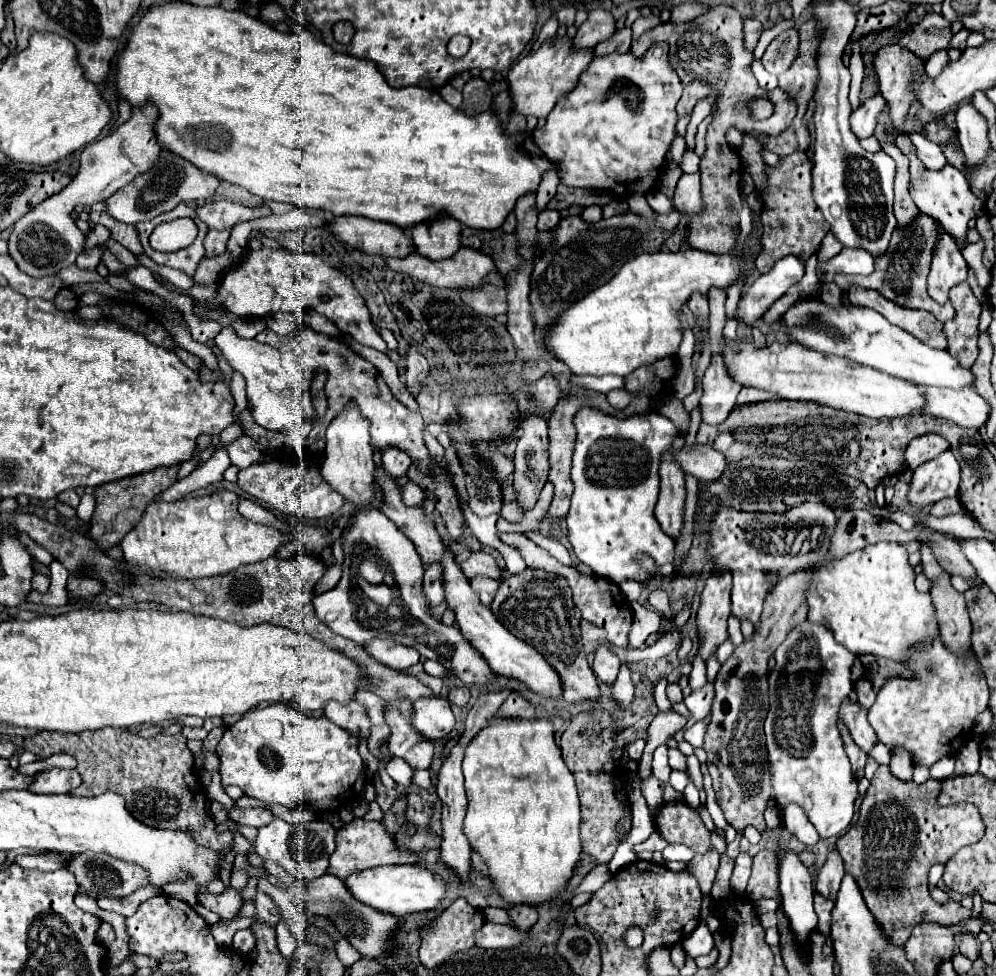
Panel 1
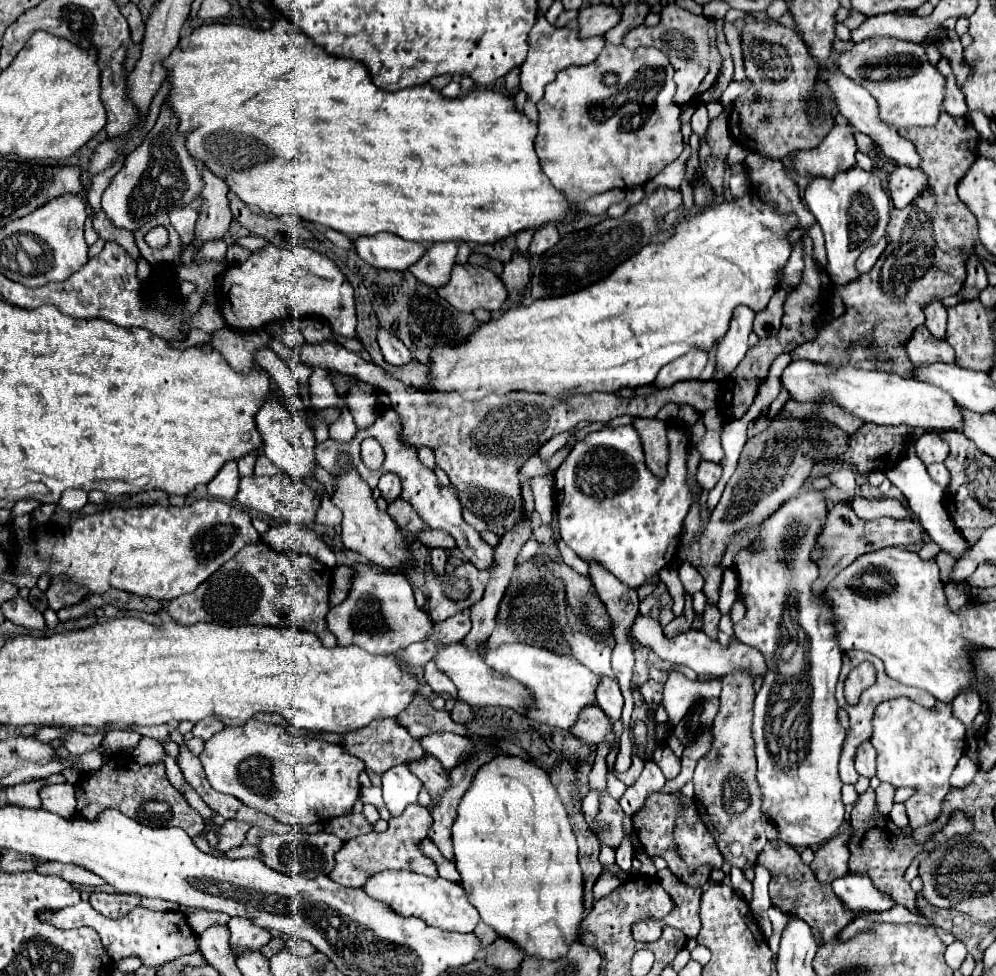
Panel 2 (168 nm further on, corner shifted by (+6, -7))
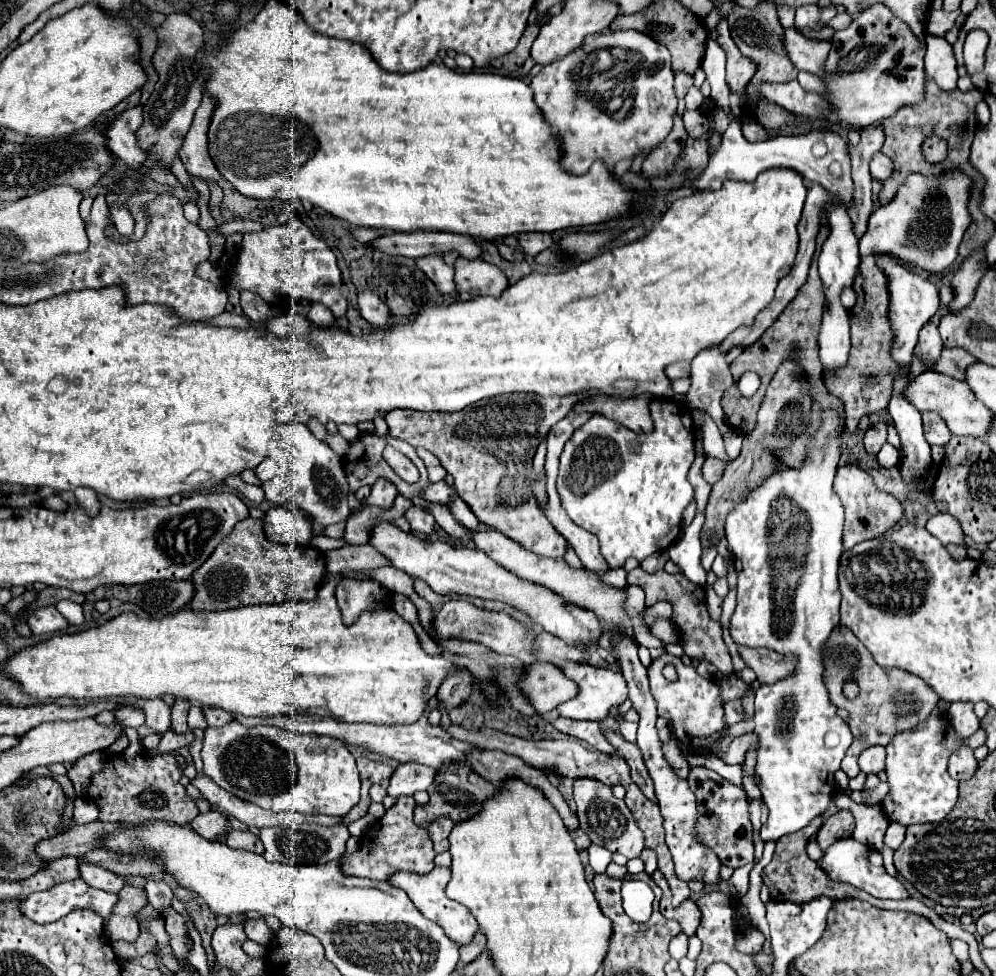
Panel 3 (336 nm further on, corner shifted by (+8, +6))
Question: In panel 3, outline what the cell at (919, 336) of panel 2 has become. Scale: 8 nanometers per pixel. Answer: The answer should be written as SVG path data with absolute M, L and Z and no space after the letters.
M955 347L955 349L943 349L941 353L941 359L937 361L935 365L935 371L937 373L943 373L943 375L949 375L953 379L965 379L965 371L969 365L977 363L977 359L973 359L973 355L965 353L963 349Z

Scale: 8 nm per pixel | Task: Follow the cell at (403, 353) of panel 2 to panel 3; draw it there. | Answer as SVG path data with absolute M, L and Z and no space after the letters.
M371 291L357 293L357 305L361 315L375 327L385 327L389 323L389 309L387 305Z

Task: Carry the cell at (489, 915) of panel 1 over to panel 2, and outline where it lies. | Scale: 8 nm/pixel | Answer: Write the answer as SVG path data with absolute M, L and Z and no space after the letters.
M479 922L477 924L477 928L475 928L475 934L479 936L479 940L481 940L481 944L483 946L487 946L487 944L491 944L495 938L497 938L497 934L495 934L495 930L491 928L491 926L487 926L487 924L483 924L483 922Z

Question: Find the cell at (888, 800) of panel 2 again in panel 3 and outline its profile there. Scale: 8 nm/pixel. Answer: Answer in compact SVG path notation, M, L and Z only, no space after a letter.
M837 811L835 815L831 815L823 827L819 829L817 833L817 843L819 847L825 851L831 843L839 841L839 839L845 839L853 833L855 829L855 819L851 815L851 811Z

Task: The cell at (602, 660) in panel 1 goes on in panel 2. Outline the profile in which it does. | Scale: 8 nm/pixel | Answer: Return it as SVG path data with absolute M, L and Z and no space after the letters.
M601 676L601 682L599 682L599 688L595 690L595 694L597 694L599 708L611 720L617 720L621 716L621 710L623 710L623 696L621 696L617 680L613 680L609 676Z

